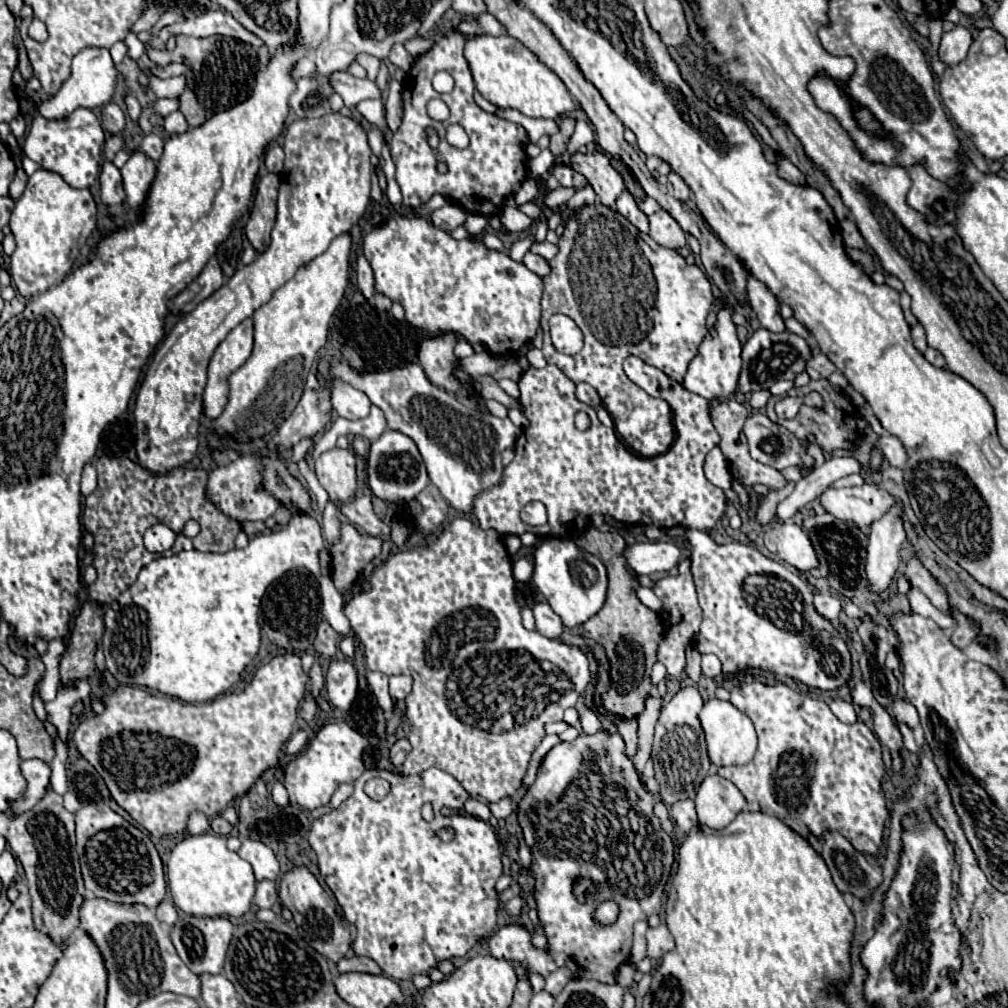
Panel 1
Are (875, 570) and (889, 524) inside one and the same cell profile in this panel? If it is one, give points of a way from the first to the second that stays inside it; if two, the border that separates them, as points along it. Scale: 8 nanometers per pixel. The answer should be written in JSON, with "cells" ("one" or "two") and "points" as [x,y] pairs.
{"cells":"one","points":[[882,549]]}

